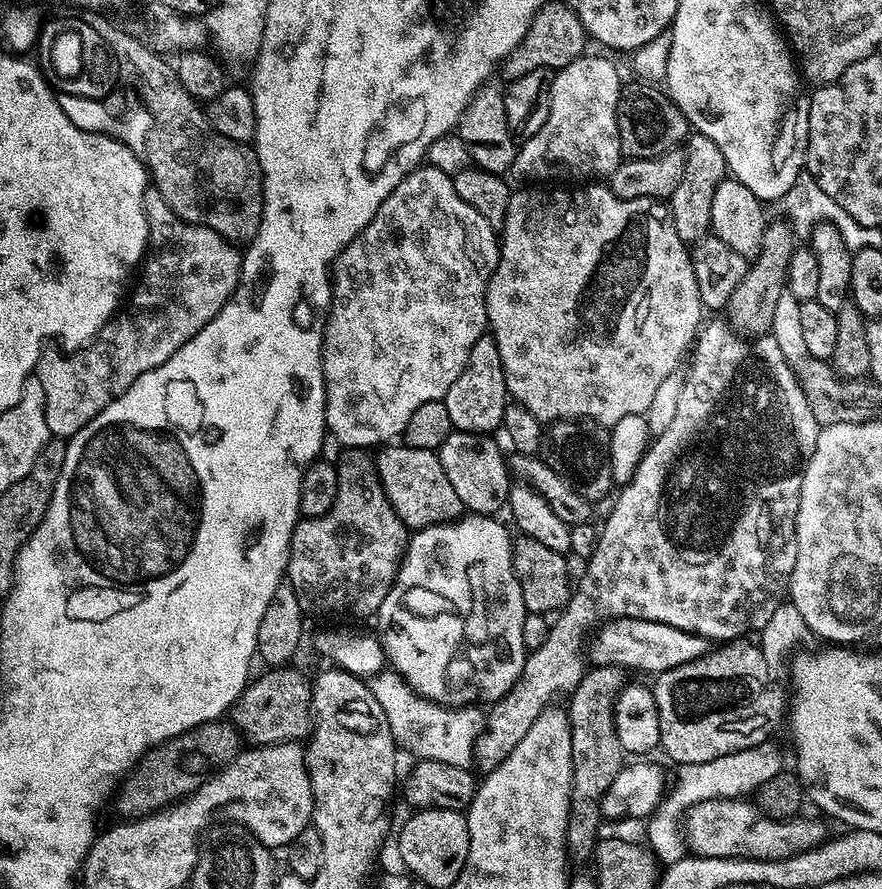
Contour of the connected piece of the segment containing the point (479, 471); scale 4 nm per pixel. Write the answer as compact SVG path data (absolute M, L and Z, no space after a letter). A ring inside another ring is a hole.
M454 430L438 450L442 470L446 470L446 479L454 485L454 491L458 493L458 498L462 498L465 509L478 516L499 513L499 508L507 505L508 492L514 483L509 461L508 464L504 461L503 450L492 439L488 434Z

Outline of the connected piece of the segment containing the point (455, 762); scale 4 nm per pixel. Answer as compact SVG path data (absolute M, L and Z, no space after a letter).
M383 670L367 681L367 686L378 698L386 722L390 722L392 737L401 749L413 752L416 760L446 762L449 766L471 769L476 758L476 746L484 732L486 719L476 706L449 706L437 700L429 700L415 691L399 672Z

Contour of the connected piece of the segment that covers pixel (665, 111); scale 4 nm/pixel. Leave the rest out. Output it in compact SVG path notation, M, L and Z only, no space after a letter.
M648 82L635 83L625 83L620 90L616 117L621 153L629 160L654 158L671 148L683 145L689 135L690 125L682 110L678 110L676 103L659 87Z

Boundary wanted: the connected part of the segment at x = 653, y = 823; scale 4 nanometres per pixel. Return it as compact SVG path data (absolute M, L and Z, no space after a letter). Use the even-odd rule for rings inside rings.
M776 742L738 750L734 754L714 758L714 762L683 765L679 769L681 784L672 792L672 801L668 804L668 812L657 811L647 821L647 847L654 853L657 861L681 860L686 855L686 836L682 831L681 821L680 824L676 821L676 815L679 812L687 813L700 800L730 800L747 797L749 794L755 793L756 789L761 788L766 782L770 782L770 778L774 778L774 774L778 774L784 767L784 760L780 757L780 748Z

